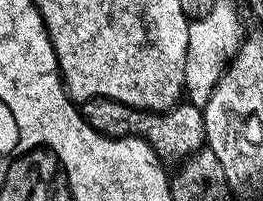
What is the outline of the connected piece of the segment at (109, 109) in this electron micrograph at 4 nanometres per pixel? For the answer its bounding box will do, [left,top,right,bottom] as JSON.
[78,97,207,165]

